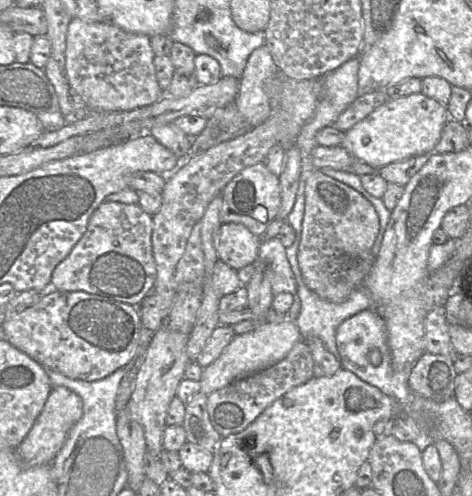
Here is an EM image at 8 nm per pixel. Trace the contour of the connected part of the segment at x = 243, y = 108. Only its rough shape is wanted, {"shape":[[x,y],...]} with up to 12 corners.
{"shape":[[265,45],[248,58],[235,104],[252,128],[270,115],[266,79],[279,72]]}

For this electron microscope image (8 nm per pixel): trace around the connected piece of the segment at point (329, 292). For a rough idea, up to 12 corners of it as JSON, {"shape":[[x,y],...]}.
{"shape":[[315,168],[298,263],[306,286],[342,303],[346,267],[369,257],[374,206]]}

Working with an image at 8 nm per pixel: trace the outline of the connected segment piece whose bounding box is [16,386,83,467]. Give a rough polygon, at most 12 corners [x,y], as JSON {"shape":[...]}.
{"shape":[[53,387],[32,428],[16,448],[27,467],[50,465],[83,401]]}

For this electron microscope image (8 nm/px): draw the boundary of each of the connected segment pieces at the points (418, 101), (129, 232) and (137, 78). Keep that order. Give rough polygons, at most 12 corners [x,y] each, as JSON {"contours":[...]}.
{"contours":[[[421,92],[389,99],[341,146],[378,170],[430,155],[447,107]],[[103,201],[55,290],[134,307],[152,292],[153,216]],[[72,19],[65,72],[90,110],[156,103],[150,38]]]}

